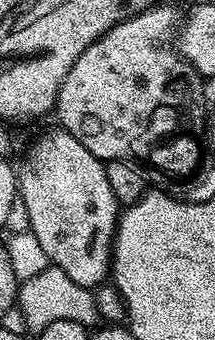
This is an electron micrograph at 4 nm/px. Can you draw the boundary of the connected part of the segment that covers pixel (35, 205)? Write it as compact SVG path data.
M55 128L33 142L22 166L20 164L18 175L19 197L28 209L30 231L38 238L49 261L84 288L101 285L112 266L114 234L120 217L120 207L109 187L105 163L66 130Z

